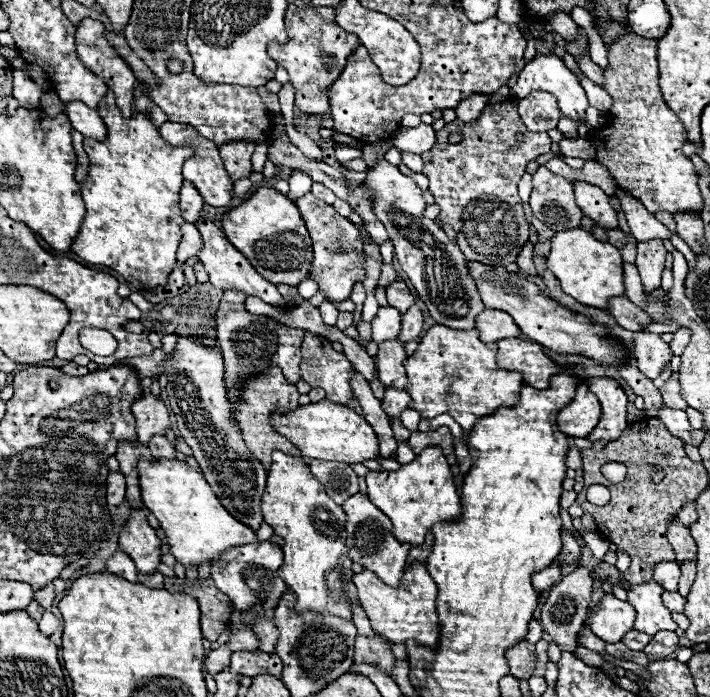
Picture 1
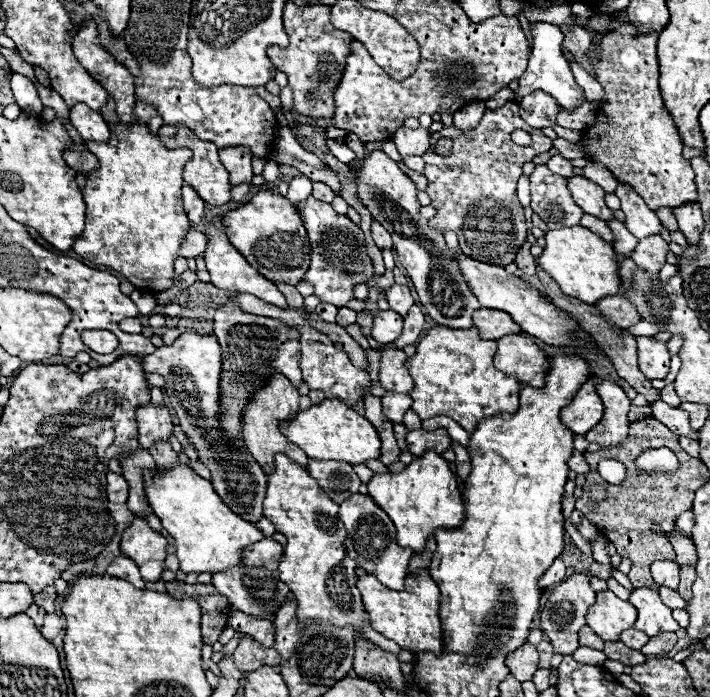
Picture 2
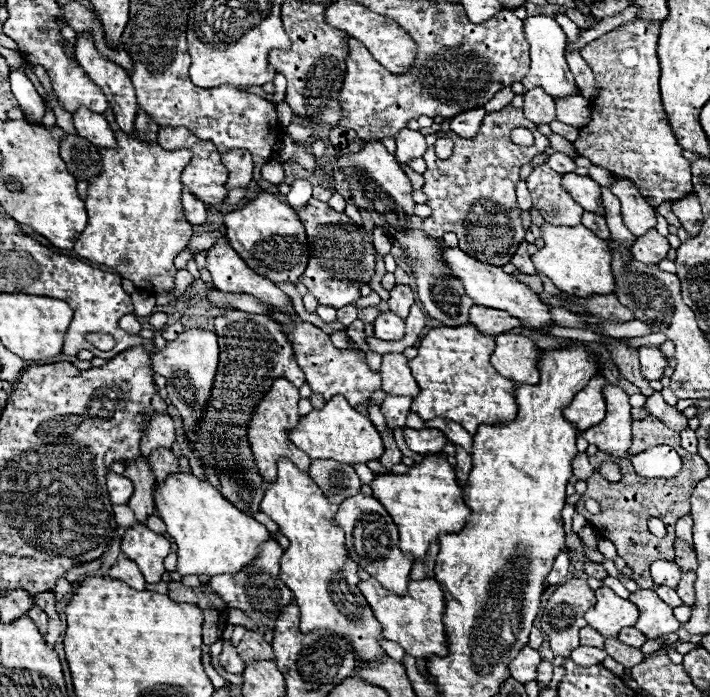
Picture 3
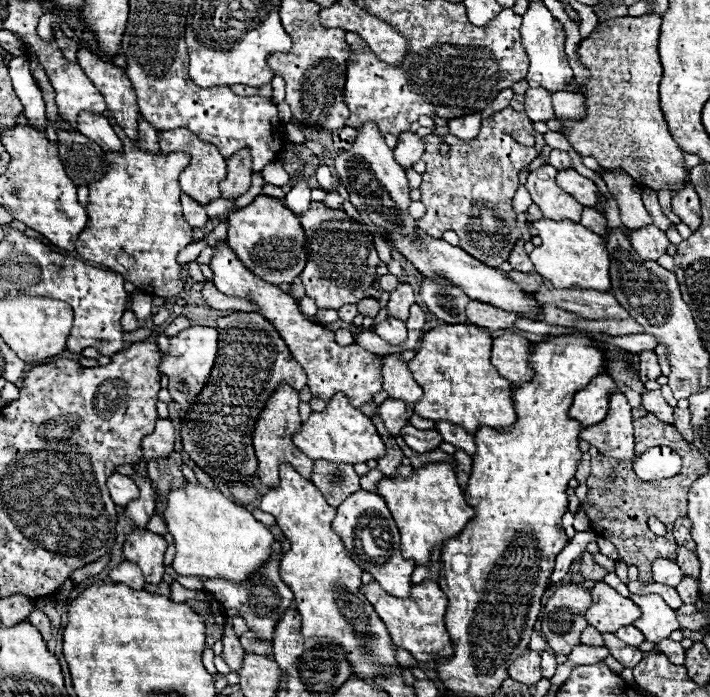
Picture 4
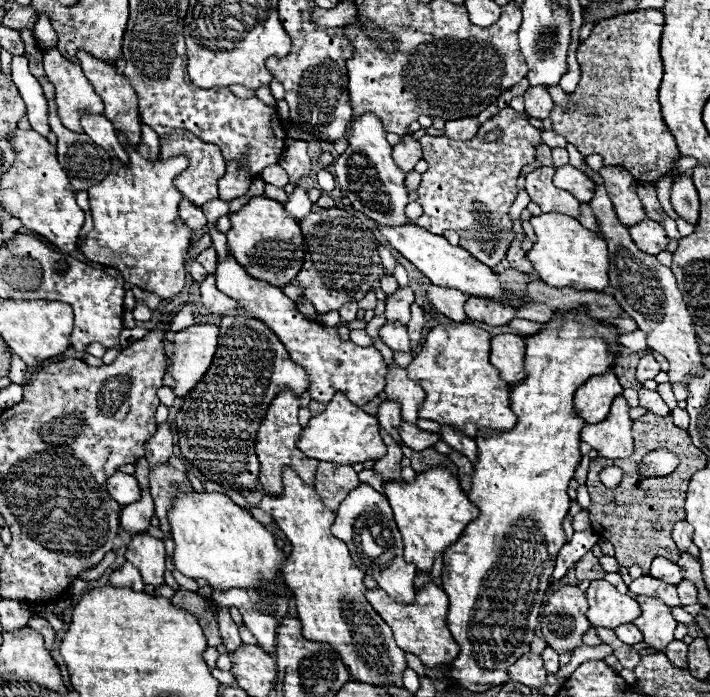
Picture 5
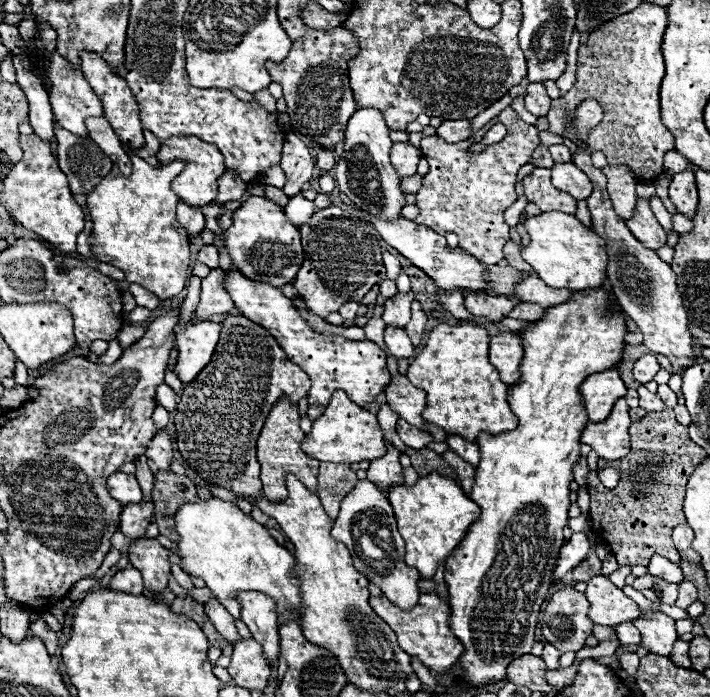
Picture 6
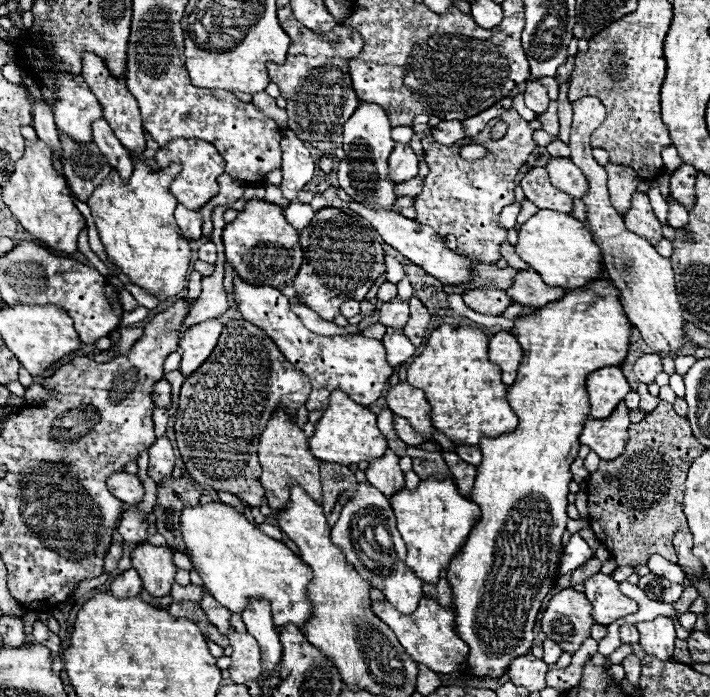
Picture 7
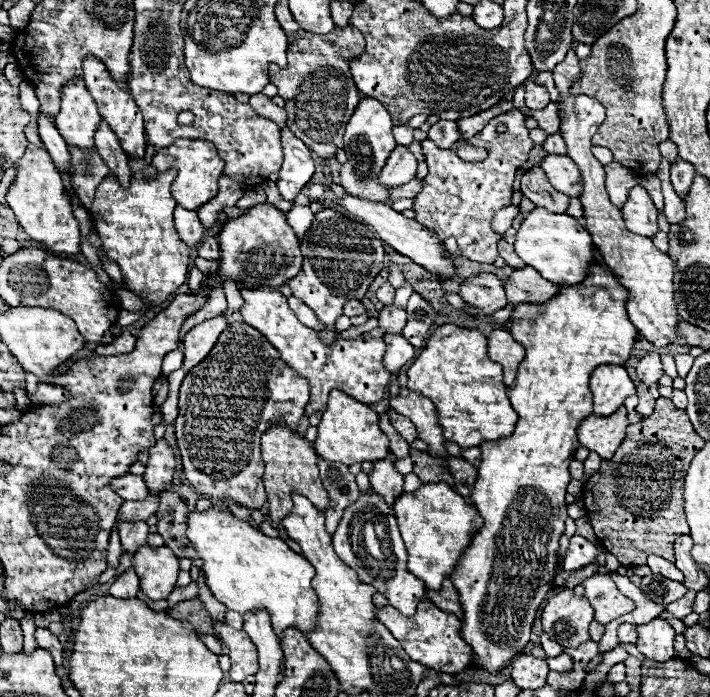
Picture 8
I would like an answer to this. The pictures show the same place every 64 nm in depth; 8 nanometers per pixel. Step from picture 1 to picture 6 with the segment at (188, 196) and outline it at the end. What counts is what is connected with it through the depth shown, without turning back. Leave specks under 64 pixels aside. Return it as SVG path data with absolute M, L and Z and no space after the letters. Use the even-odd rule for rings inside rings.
M178 202L176 218L190 236L198 236L204 230L204 214L200 210L192 210L192 206L184 206L184 202Z

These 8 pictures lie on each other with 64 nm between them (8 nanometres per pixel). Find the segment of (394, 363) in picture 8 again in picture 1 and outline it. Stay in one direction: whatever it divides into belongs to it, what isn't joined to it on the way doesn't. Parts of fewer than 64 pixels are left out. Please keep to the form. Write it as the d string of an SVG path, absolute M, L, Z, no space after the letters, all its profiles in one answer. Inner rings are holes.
M382 306L376 318L372 320L372 340L378 344L396 340L400 334L400 324L402 324L402 314L392 306Z

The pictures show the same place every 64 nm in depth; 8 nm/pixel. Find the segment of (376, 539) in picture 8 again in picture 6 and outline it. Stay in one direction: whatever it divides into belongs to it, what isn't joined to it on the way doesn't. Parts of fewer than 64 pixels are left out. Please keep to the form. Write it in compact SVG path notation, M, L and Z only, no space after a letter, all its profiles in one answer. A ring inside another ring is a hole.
M360 480L356 488L340 504L340 514L332 528L332 538L344 542L352 554L354 566L370 582L380 586L384 596L402 610L412 610L418 604L418 580L416 568L404 564L404 540L396 528L396 518L392 506L384 492L380 492L372 482Z

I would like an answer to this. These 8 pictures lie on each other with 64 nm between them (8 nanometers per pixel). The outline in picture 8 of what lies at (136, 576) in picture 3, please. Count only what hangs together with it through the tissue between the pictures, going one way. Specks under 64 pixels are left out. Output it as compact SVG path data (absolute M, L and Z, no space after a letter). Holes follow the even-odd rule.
M130 568L126 570L124 574L120 574L114 584L110 586L110 596L114 598L136 598L136 592L140 590L140 584L138 584L138 576L136 572Z

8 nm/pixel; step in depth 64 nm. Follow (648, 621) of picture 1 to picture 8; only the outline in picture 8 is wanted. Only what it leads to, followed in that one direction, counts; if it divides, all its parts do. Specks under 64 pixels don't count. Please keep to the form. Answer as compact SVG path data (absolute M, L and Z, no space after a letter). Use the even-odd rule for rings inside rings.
M654 618L652 622L638 626L638 650L654 662L666 662L674 658L674 628L660 618Z

